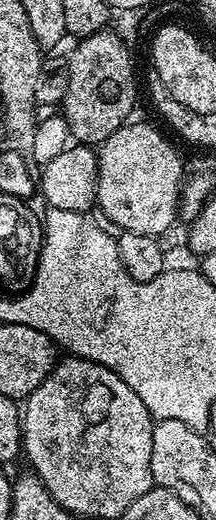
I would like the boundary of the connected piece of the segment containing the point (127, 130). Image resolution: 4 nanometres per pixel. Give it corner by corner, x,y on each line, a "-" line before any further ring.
128,121
123,124
121,129
117,129
117,133
113,133
105,140
98,148
99,161
99,176
96,183
95,202
98,210
103,210
103,215
111,223
116,223
119,226
120,232
128,231
129,233
141,233
142,235
154,235
156,237
163,237
163,234
170,229
174,223
177,223
177,216
179,214
179,192
183,190
185,182
185,174
183,175
183,159
179,156
179,151
158,131
155,127
150,127
147,123
135,123
136,121

